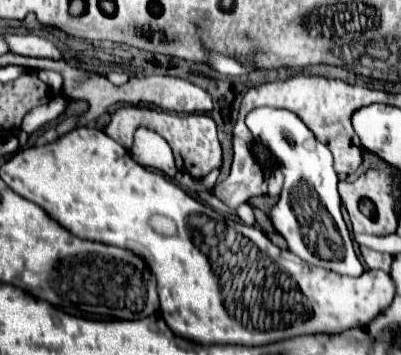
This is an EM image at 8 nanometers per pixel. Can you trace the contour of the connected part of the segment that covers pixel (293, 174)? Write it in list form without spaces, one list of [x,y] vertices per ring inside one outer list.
[[[254,108],[246,114],[246,126],[252,132],[254,140],[258,140],[260,144],[264,144],[278,160],[278,170],[284,174],[284,188],[282,194],[278,198],[278,202],[270,208],[270,222],[276,228],[278,234],[282,234],[288,242],[290,252],[294,252],[298,258],[302,258],[308,264],[332,270],[336,274],[346,274],[346,276],[360,276],[362,274],[362,266],[356,262],[348,264],[348,260],[358,260],[352,248],[352,240],[348,234],[348,228],[344,224],[342,212],[340,212],[340,196],[336,190],[338,184],[338,176],[332,168],[332,154],[330,150],[316,140],[316,136],[306,128],[306,124],[290,110],[282,110],[282,108]]]

